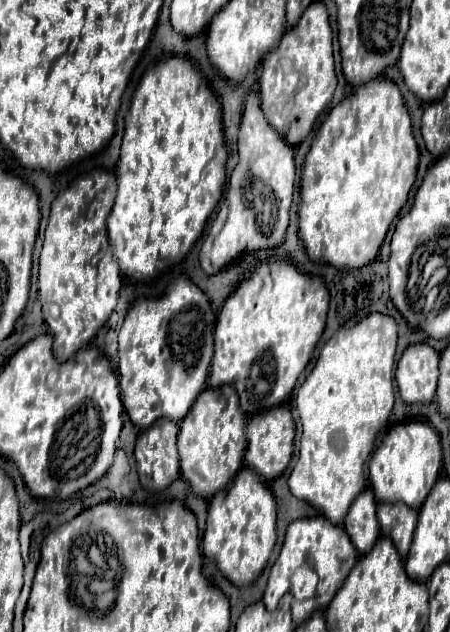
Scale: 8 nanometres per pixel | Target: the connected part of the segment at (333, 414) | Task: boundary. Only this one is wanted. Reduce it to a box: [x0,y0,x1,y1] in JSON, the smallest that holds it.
[290,313,396,525]

